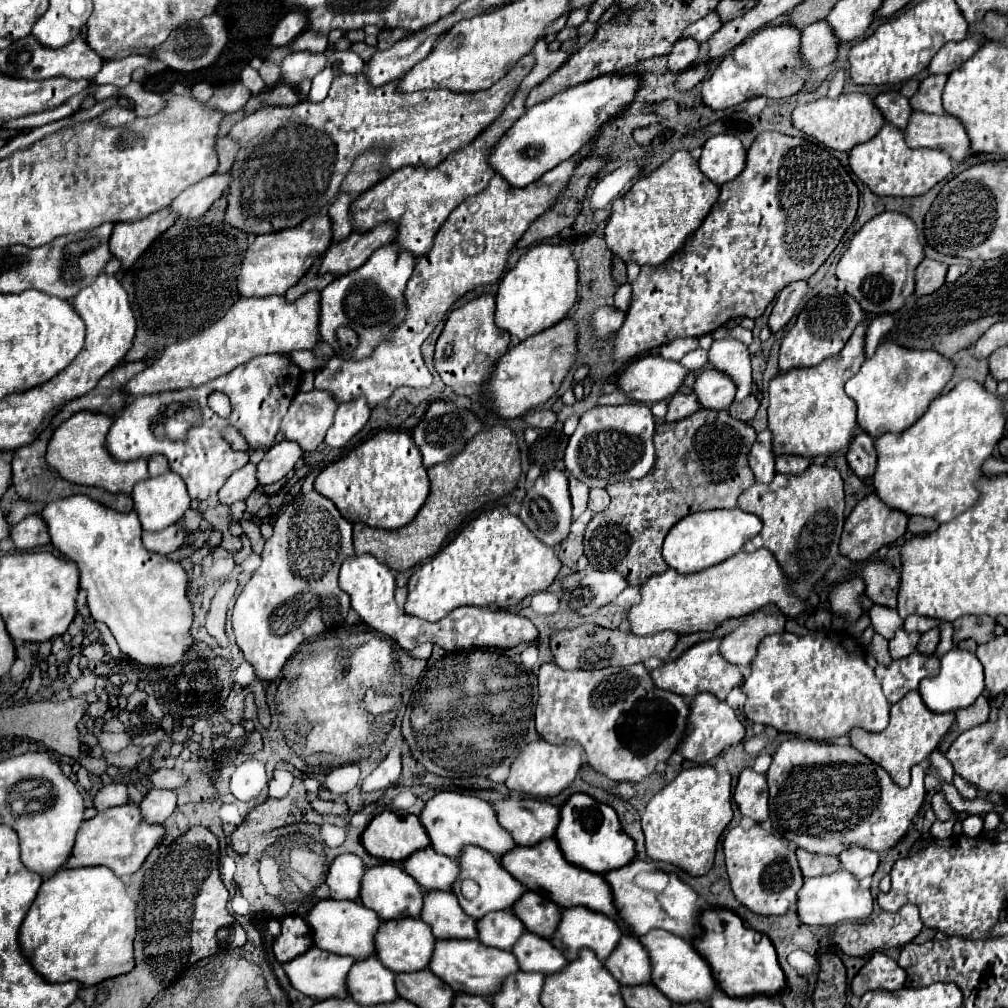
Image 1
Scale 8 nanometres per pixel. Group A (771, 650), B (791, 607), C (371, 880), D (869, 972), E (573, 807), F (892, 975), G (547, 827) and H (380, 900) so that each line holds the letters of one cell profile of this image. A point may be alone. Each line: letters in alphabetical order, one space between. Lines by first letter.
A
B
C H
D F
E
G

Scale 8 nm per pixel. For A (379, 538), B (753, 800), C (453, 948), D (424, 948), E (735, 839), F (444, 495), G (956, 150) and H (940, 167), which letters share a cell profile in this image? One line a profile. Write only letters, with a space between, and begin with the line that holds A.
A F
B
C
D
E
G
H

